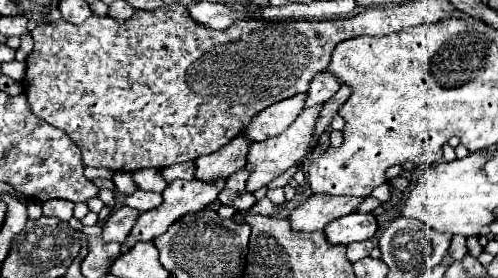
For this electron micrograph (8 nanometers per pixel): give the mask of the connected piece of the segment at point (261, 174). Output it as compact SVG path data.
M321 105L317 107L309 107L303 109L301 115L297 115L297 119L289 125L289 131L283 131L281 135L261 141L261 143L251 143L249 153L247 153L247 171L249 171L249 179L247 179L247 191L255 193L257 189L269 185L275 177L279 177L281 173L285 173L289 167L293 167L299 159L303 159L307 155L307 149L311 145L311 135L313 135L313 125L317 121L317 113L321 111Z

